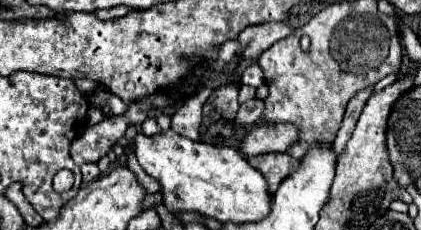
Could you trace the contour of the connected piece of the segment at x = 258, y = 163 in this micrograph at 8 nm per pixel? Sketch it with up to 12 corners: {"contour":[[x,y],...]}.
{"contour":[[259,154],[247,162],[267,176],[267,192],[275,194],[299,160],[289,154]]}

